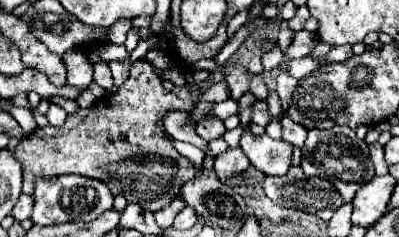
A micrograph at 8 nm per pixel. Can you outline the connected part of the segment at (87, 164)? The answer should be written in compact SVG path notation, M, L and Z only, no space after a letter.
M146 59L134 61L132 67L130 67L130 77L126 79L126 83L122 83L118 87L116 93L106 93L106 97L98 99L92 105L92 109L78 109L76 113L68 115L68 119L62 127L52 127L52 125L48 125L44 129L38 127L34 133L30 133L24 139L24 143L20 143L16 147L16 159L22 163L22 171L24 171L22 193L26 193L26 195L34 193L36 177L56 177L56 175L74 173L74 175L84 175L84 177L104 181L114 195L124 195L124 193L120 193L120 185L122 185L122 191L126 187L130 187L130 189L134 187L134 193L136 191L142 193L140 195L142 201L144 201L144 197L148 197L144 193L152 191L152 207L162 207L164 209L178 195L178 189L182 187L182 181L190 181L190 177L194 177L192 169L178 169L178 165L166 165L166 161L126 161L126 165L110 165L110 163L116 163L120 159L130 159L130 157L136 157L136 155L144 155L144 157L164 157L164 159L170 159L174 163L190 167L190 161L184 159L172 147L170 137L164 131L162 117L170 111L192 111L192 109L194 109L194 103L182 101L174 93L170 93L162 87L162 79L158 77L154 67Z

